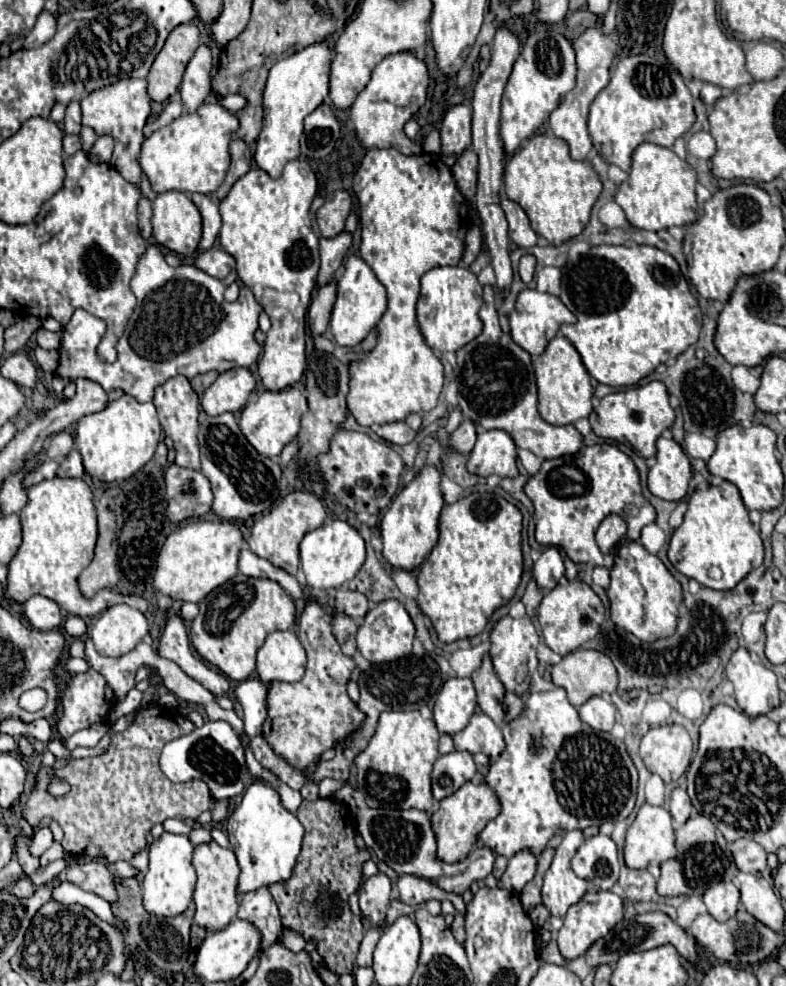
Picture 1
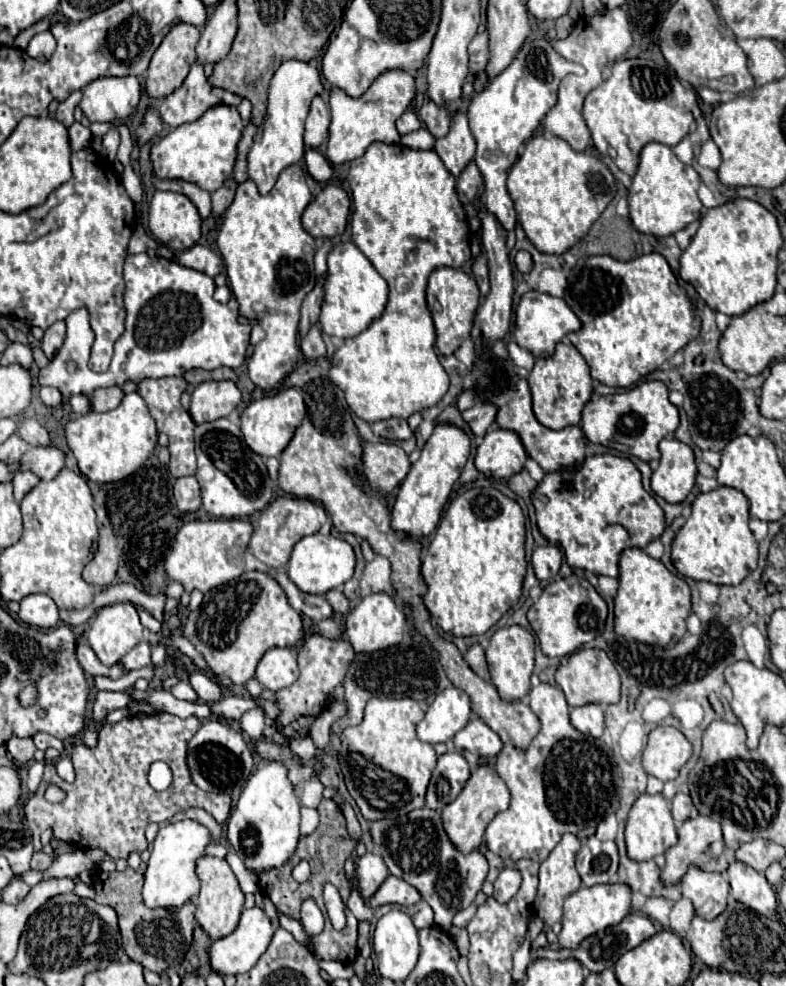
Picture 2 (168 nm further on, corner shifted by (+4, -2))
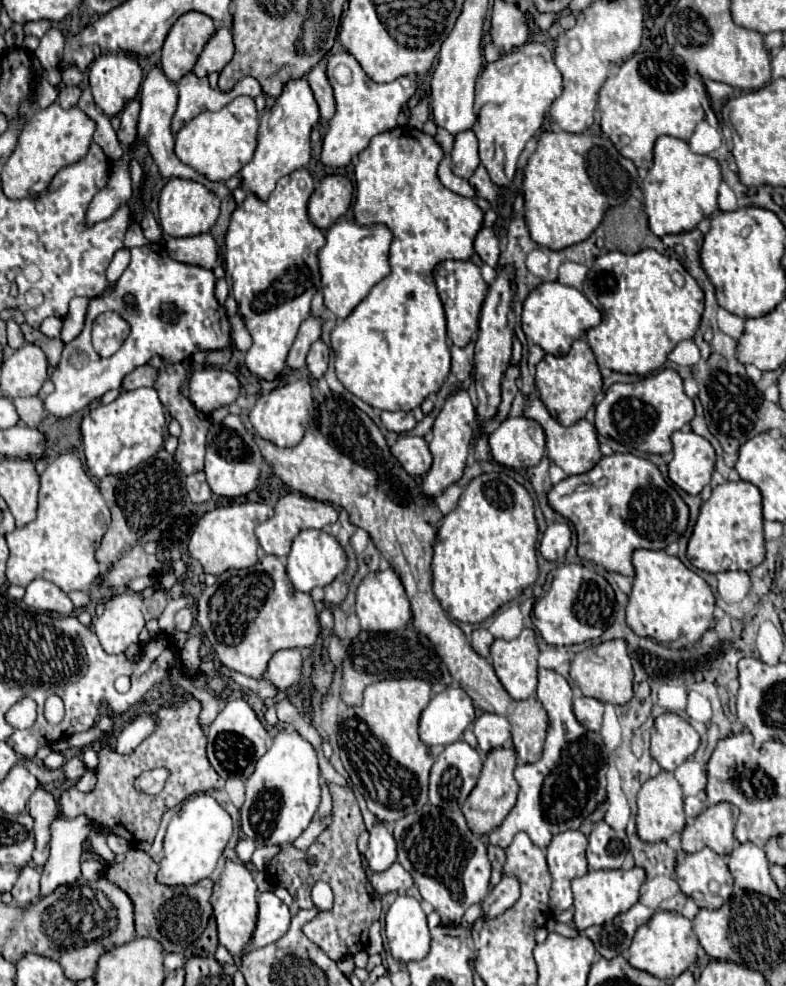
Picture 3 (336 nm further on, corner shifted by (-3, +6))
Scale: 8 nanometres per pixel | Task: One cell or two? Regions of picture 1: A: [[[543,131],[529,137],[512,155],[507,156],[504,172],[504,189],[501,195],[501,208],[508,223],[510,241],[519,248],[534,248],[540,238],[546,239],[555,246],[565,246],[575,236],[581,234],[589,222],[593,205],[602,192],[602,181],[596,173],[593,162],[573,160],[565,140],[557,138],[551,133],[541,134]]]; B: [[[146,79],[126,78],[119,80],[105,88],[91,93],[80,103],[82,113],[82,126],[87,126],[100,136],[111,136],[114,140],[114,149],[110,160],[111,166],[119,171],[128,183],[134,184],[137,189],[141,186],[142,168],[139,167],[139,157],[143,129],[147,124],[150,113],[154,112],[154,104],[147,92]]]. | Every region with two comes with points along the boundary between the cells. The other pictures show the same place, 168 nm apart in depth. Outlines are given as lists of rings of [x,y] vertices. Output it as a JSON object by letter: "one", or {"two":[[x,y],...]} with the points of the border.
{"A":{"two":[[503,194],[524,211],[530,226],[541,237]]},"B":"one"}

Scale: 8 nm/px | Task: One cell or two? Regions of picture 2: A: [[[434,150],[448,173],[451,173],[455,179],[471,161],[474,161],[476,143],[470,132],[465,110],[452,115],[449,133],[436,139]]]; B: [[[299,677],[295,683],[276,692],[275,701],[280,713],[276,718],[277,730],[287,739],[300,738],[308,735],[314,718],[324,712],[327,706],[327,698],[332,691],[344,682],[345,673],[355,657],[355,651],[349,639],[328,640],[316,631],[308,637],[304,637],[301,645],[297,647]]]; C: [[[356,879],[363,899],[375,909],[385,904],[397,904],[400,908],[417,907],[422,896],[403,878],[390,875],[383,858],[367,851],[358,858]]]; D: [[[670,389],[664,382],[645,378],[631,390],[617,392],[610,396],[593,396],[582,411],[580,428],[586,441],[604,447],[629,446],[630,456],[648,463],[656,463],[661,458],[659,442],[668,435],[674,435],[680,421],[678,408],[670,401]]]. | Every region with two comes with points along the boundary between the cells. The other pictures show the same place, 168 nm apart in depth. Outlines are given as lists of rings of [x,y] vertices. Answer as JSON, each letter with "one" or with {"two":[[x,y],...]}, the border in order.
{"A":"one","B":"one","C":{"two":[[390,875],[376,888],[368,900]]},"D":"one"}

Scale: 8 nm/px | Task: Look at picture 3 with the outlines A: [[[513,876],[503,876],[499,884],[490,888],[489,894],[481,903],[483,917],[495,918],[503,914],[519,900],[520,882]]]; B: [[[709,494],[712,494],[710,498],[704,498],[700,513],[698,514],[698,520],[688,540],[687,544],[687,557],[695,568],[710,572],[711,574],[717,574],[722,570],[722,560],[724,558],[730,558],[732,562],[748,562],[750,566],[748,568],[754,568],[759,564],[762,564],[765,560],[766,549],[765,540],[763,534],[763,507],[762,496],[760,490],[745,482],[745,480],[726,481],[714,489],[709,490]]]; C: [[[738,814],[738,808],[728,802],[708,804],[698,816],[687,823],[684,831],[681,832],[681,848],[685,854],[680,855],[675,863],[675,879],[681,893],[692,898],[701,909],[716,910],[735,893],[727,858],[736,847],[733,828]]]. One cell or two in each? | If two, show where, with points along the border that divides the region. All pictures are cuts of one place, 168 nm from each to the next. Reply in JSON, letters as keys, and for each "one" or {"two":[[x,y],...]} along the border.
{"A":"one","B":"one","C":{"two":[[685,854],[692,853],[706,846],[726,858]]}}

